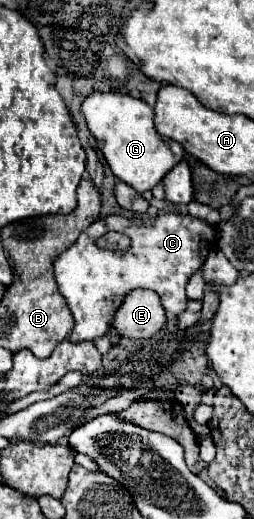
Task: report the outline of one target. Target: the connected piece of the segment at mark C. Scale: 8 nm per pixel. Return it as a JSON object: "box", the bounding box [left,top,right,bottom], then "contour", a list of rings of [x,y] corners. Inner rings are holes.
{"box":[54,213,216,343],"contour":[[[164,213],[154,219],[126,219],[120,215],[108,215],[94,221],[86,229],[86,235],[82,231],[76,243],[54,261],[58,291],[62,293],[74,315],[74,329],[72,337],[68,339],[72,343],[82,343],[106,335],[124,295],[136,287],[156,291],[162,299],[164,309],[170,309],[168,315],[180,315],[186,309],[188,301],[184,287],[190,275],[196,273],[208,257],[212,239],[216,239],[214,227],[190,215],[180,217],[176,213]],[[106,231],[122,231],[130,235],[130,249],[100,249],[94,241]]]}

